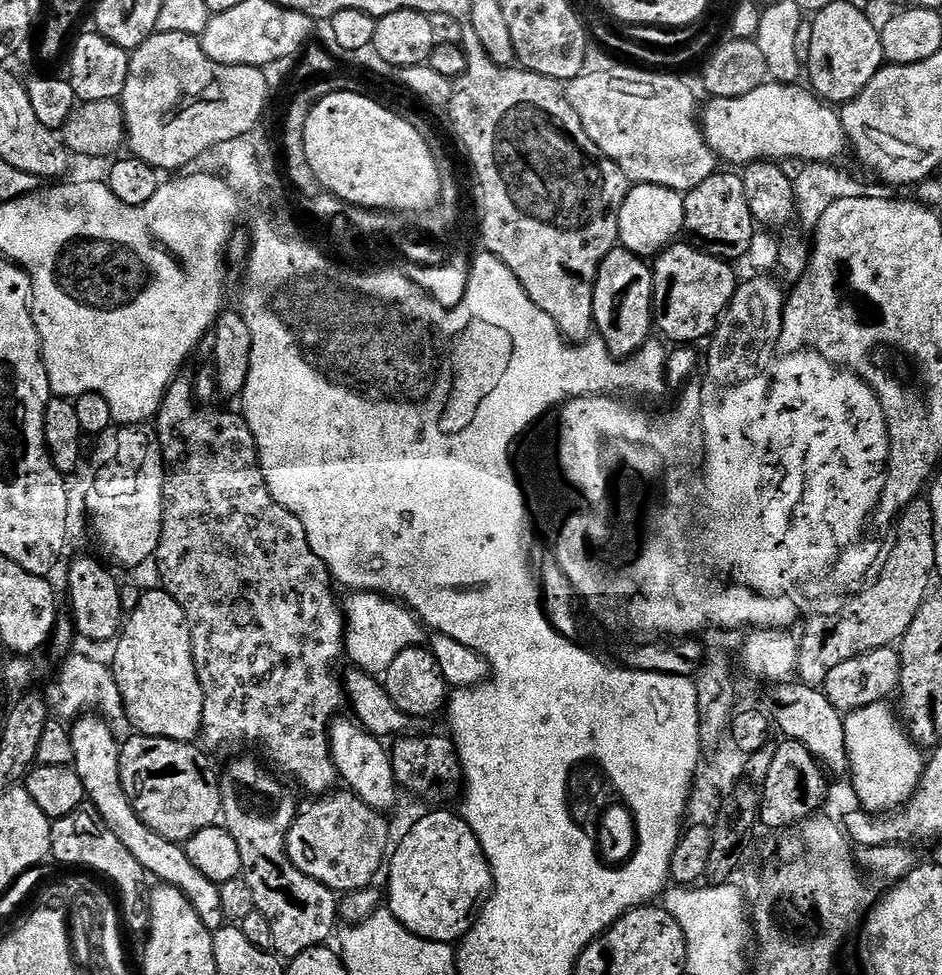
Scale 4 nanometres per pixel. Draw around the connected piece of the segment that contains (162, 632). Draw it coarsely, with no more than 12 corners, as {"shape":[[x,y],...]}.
{"shape":[[168,592],[127,613],[110,659],[142,736],[195,741],[192,627]]}

